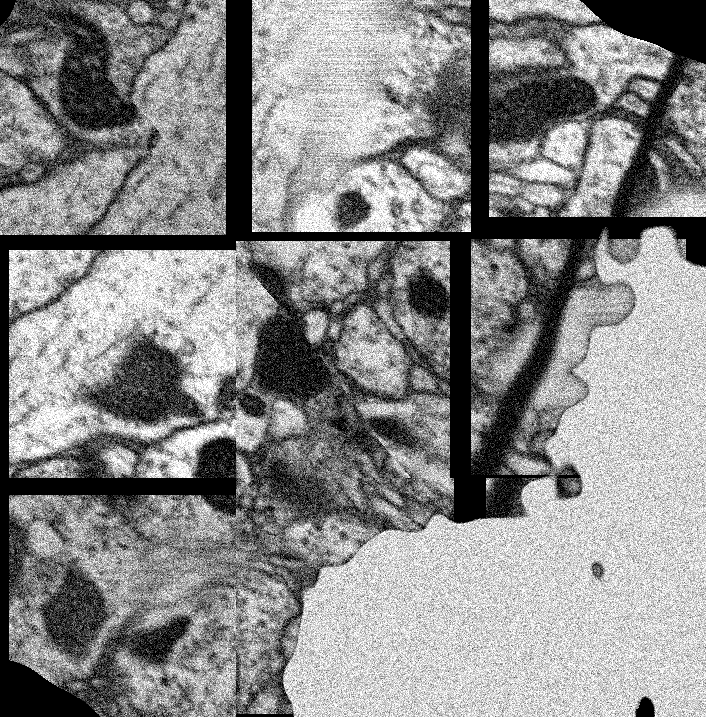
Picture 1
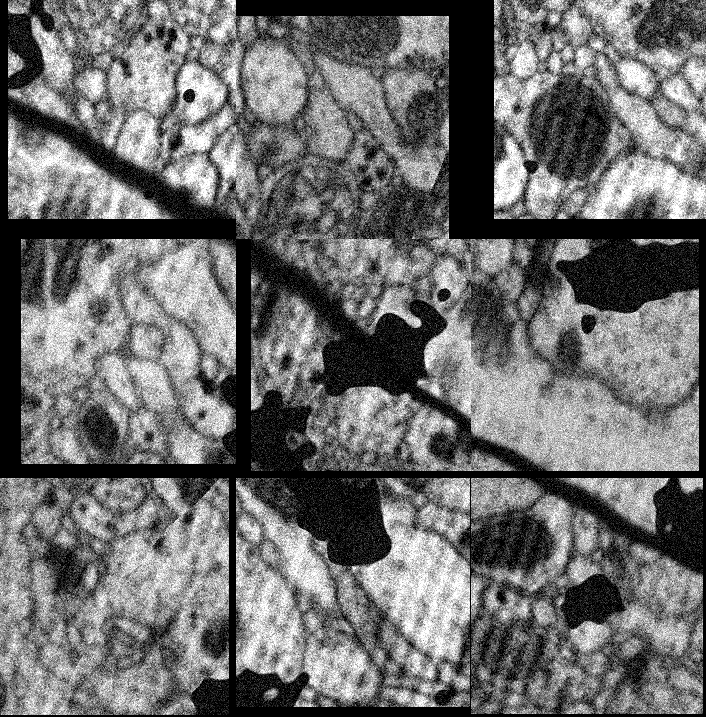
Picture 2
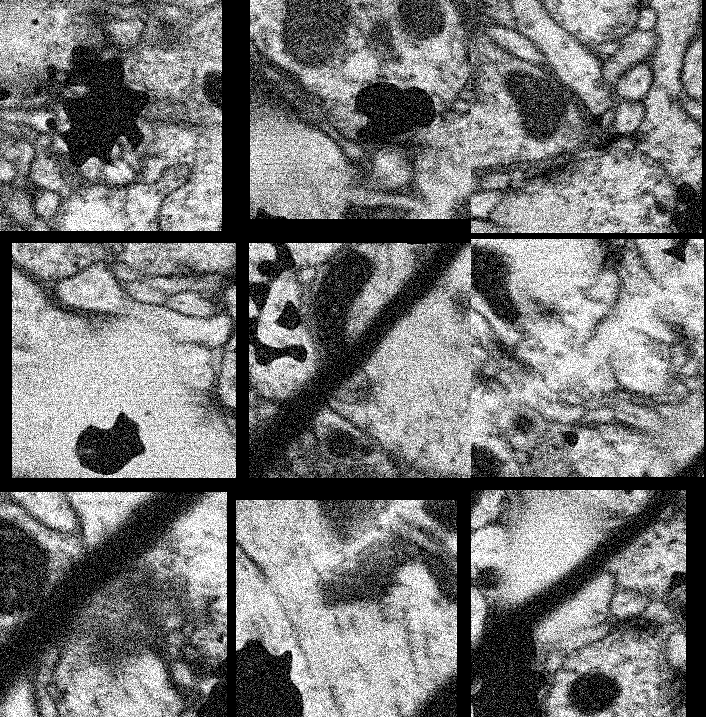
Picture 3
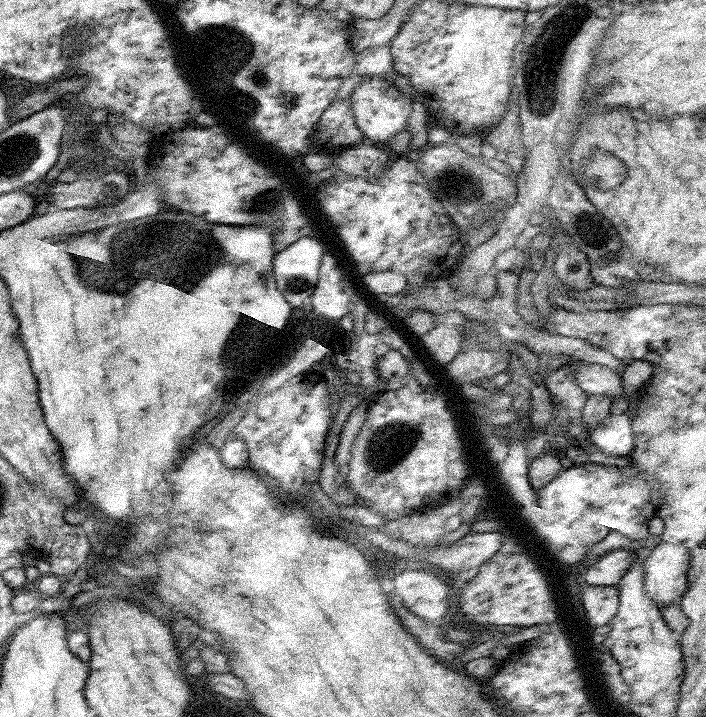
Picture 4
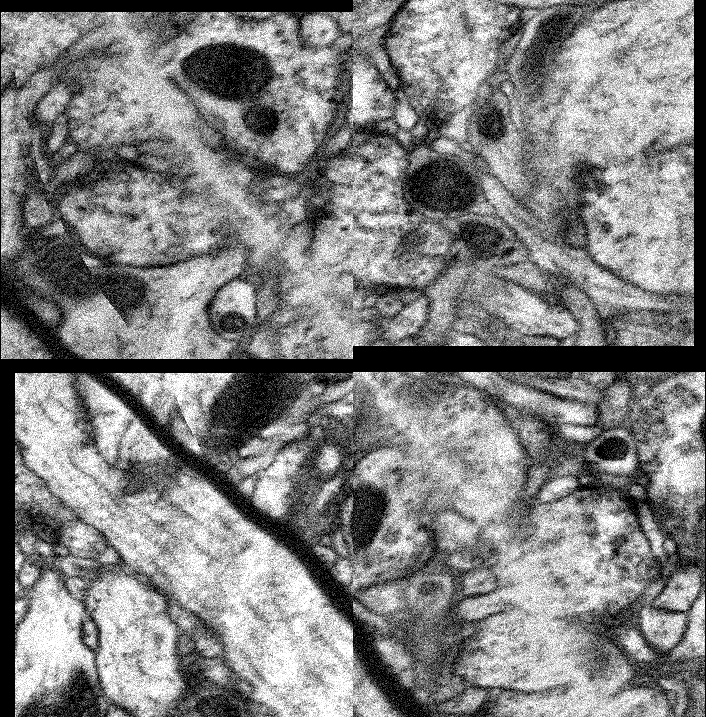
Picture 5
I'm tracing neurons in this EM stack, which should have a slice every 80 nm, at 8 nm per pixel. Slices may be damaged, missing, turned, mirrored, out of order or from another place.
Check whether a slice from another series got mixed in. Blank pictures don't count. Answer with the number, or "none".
2

